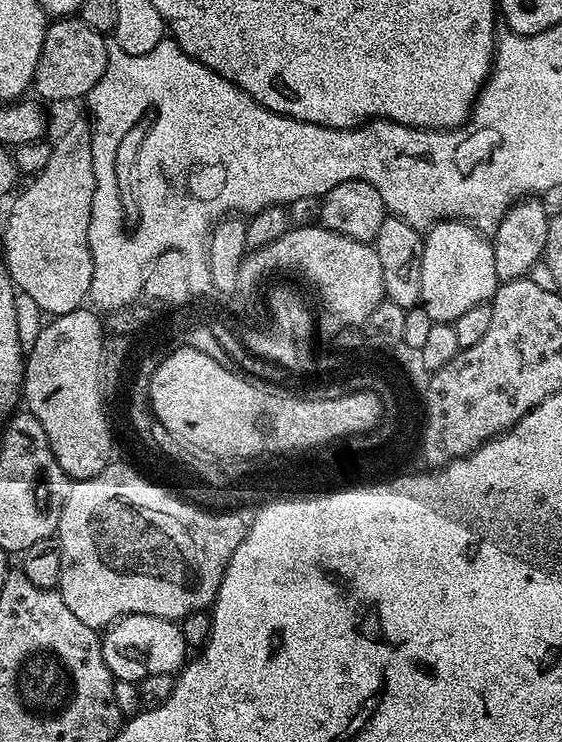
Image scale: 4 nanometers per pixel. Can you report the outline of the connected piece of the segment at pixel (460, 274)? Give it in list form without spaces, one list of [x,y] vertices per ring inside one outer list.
[[[442,220],[427,229],[424,236],[424,253],[422,254],[422,294],[420,304],[437,324],[453,324],[461,314],[466,314],[479,304],[487,304],[496,293],[498,281],[494,270],[494,250],[492,241],[485,233],[462,220]]]

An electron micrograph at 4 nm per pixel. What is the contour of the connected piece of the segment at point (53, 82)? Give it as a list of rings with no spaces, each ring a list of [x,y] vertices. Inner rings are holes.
[[[64,18],[56,22],[56,36],[60,36],[60,32],[68,32],[68,40],[44,40],[48,44],[48,52],[42,49],[38,58],[36,71],[40,73],[40,87],[34,90],[41,101],[87,97],[94,85],[104,77],[100,73],[100,64],[108,64],[109,45],[100,48],[104,36],[96,40],[101,33],[92,36],[94,29],[88,32],[89,28],[79,18]],[[44,80],[48,80],[48,84],[44,84]]]

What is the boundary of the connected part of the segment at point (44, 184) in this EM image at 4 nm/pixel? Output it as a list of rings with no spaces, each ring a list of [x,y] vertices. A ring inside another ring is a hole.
[[[87,119],[72,120],[68,124],[68,129],[61,134],[52,144],[52,154],[46,169],[39,173],[29,184],[31,184],[14,202],[8,222],[4,230],[4,257],[8,273],[11,274],[11,280],[15,282],[17,289],[24,293],[42,310],[48,312],[47,315],[58,317],[64,313],[72,313],[76,308],[81,307],[91,293],[93,280],[93,260],[92,252],[89,250],[89,220],[92,217],[93,194],[96,189],[94,182],[94,166],[92,154],[92,124]]]

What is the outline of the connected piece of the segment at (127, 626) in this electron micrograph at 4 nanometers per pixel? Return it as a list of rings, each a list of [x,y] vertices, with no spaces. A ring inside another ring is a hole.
[[[123,616],[102,636],[102,654],[106,658],[106,666],[120,682],[139,682],[148,675],[179,673],[189,652],[188,644],[184,641],[183,627],[177,621],[163,620],[157,616]]]

